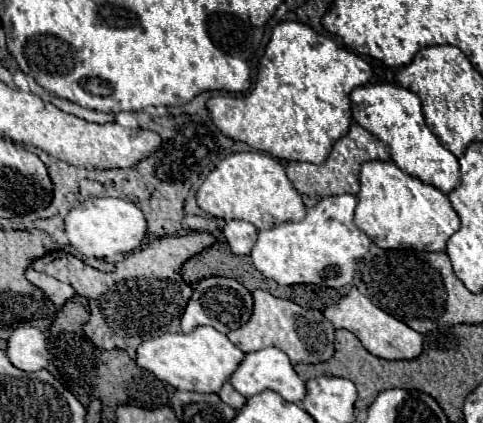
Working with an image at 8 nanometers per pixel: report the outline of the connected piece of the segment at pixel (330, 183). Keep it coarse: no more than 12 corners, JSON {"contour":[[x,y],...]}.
{"contour":[[353,123],[321,165],[289,161],[303,203],[359,193],[365,161],[389,147]]}

